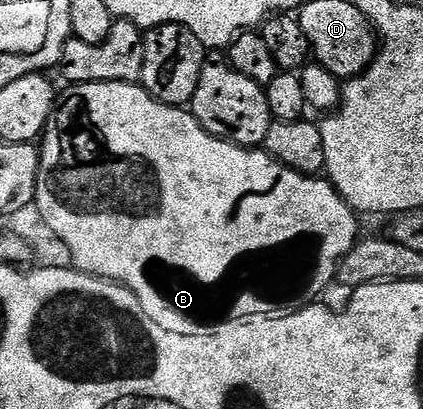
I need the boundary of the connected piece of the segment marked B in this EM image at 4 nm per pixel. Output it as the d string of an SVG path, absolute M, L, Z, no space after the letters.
M78 83L68 88L69 92L60 96L59 102L54 106L51 117L47 121L44 132L39 140L39 150L41 160L39 161L39 173L37 174L37 197L35 208L41 214L41 219L57 234L57 239L69 250L69 255L74 259L76 270L86 271L89 275L98 275L101 279L112 279L114 283L121 283L124 287L129 287L139 297L139 305L155 321L155 325L163 325L171 333L183 333L184 335L203 335L207 329L218 327L221 323L230 323L233 319L252 319L263 315L284 315L291 311L299 311L303 307L308 307L317 299L332 283L337 279L337 269L340 267L343 257L352 247L357 244L359 232L357 232L358 212L346 205L343 197L337 192L328 178L317 175L300 175L295 169L283 165L274 159L268 151L264 149L254 149L251 147L240 147L234 143L228 143L226 139L215 137L199 125L199 121L185 107L172 107L166 103L161 103L154 99L144 87L136 83Z

